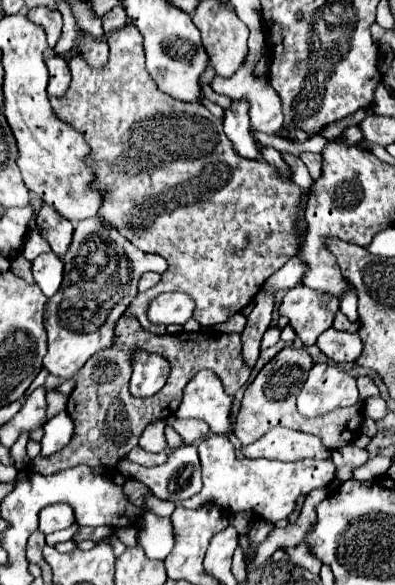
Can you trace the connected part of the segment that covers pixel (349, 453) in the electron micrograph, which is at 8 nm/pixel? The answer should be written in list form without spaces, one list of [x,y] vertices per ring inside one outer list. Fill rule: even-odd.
[[[347,445],[347,449],[339,449],[331,455],[331,459],[335,461],[335,481],[329,485],[329,491],[339,487],[343,481],[347,481],[351,477],[351,471],[357,469],[359,465],[363,465],[369,459],[369,453],[357,445]]]

